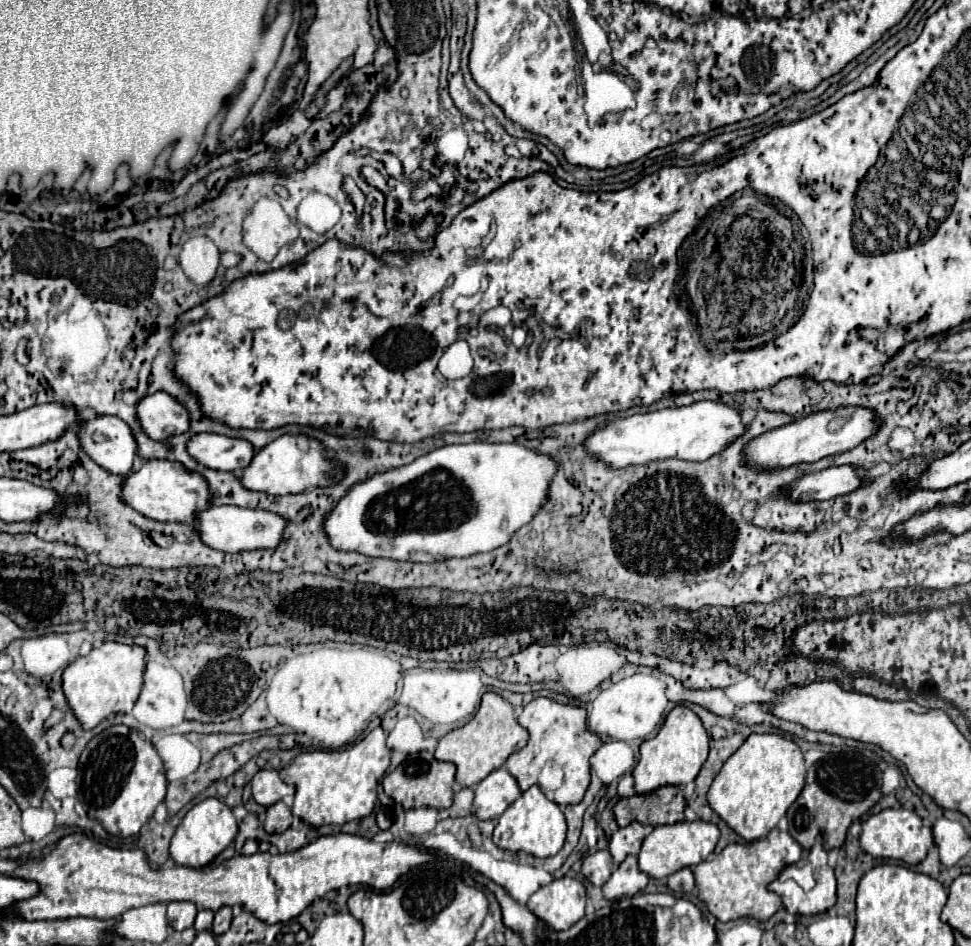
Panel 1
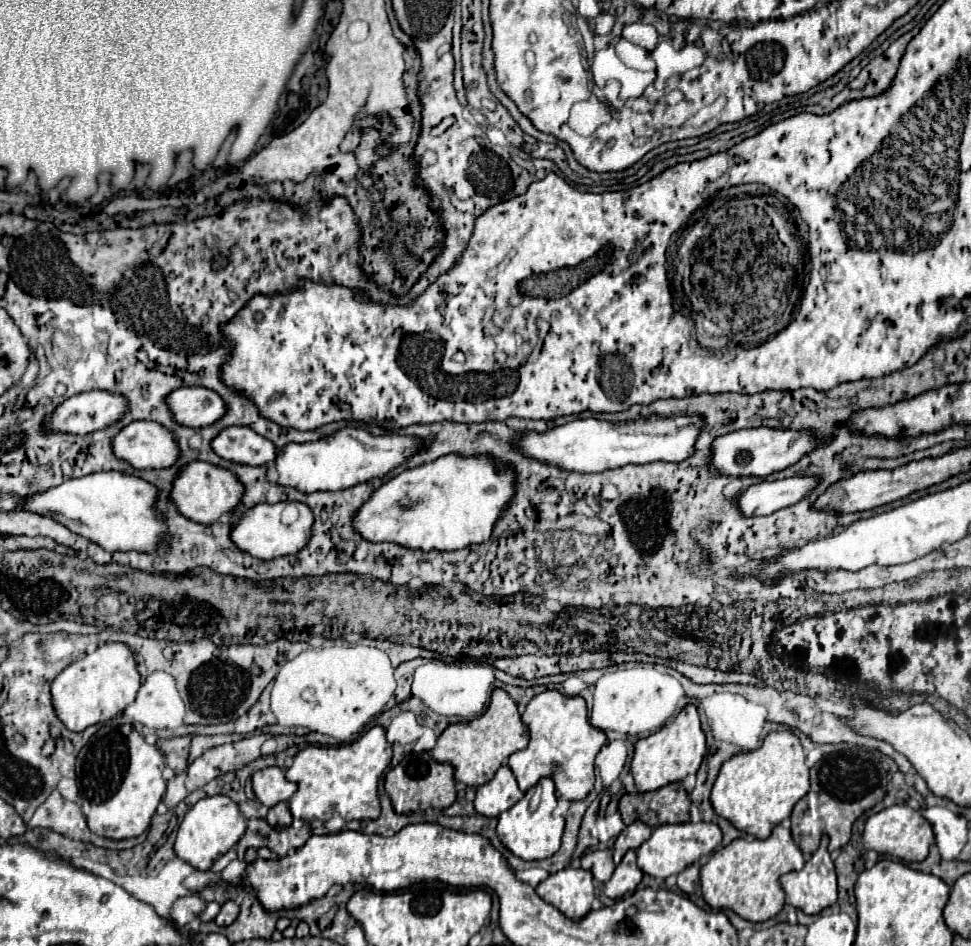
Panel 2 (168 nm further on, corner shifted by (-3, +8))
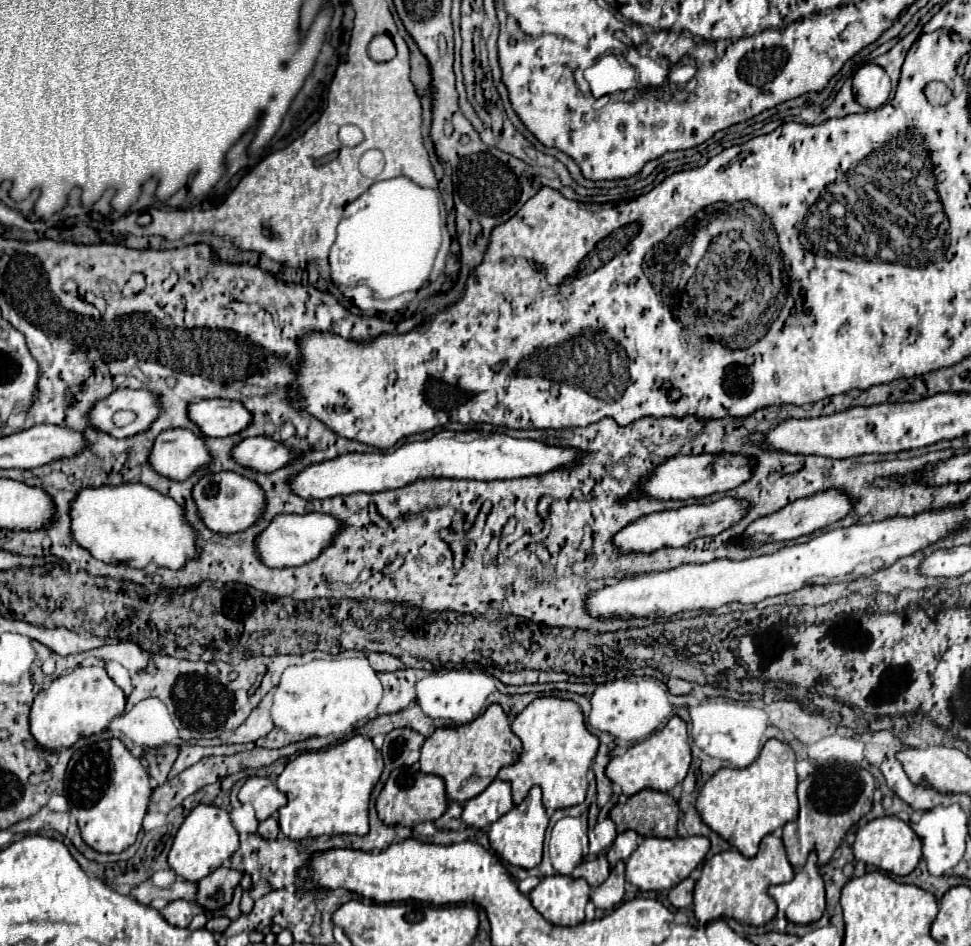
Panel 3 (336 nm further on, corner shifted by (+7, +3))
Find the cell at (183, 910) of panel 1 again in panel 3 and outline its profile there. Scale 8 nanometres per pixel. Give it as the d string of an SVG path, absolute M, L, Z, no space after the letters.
M184 899L170 901L164 909L160 909L160 913L170 925L176 925L176 927L188 927L192 917L194 917L192 905L188 901L184 901Z

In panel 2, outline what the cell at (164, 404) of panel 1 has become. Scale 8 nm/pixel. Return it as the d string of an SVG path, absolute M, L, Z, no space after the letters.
M182 386L166 396L170 414L176 424L200 428L210 426L224 414L220 396L204 386Z

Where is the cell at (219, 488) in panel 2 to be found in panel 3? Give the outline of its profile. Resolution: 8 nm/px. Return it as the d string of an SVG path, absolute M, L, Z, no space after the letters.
M232 471L204 475L196 483L192 495L194 495L194 501L198 505L198 511L204 519L204 523L212 531L222 533L222 535L240 533L244 529L252 527L264 513L264 489L256 481L242 477L238 473L232 473Z

